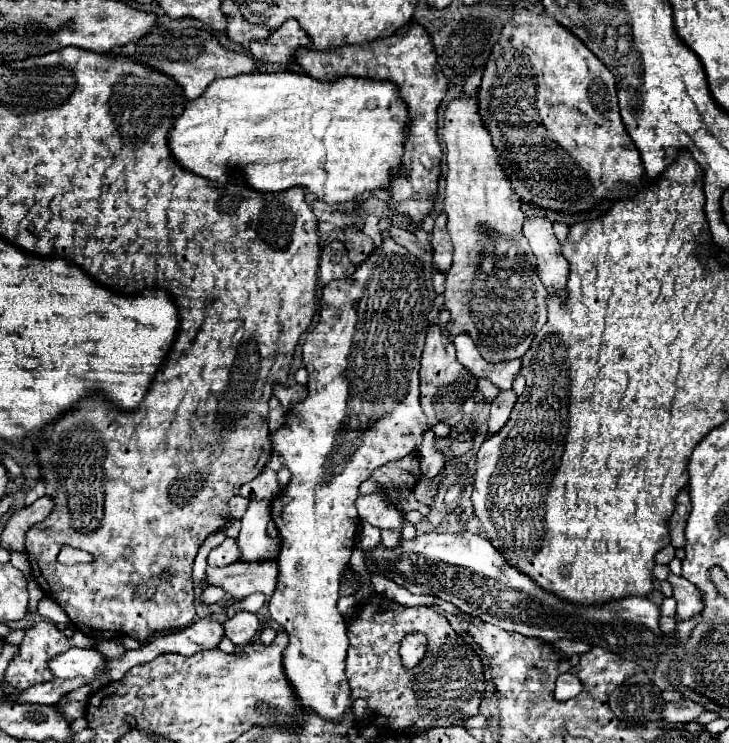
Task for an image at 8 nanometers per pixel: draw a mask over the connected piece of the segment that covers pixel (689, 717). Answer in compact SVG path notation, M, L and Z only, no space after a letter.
M677 701L677 703L667 703L663 709L663 719L671 723L691 723L697 717L705 713L705 707L695 701Z

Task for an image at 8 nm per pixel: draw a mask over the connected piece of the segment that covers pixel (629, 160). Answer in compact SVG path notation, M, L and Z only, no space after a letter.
M525 7L515 9L513 19L503 27L485 65L479 111L493 135L493 145L505 163L505 171L523 201L553 211L579 213L589 211L601 199L621 199L629 195L625 191L629 183L639 187L643 181L645 169L639 151L619 115L615 77L577 35L547 13Z

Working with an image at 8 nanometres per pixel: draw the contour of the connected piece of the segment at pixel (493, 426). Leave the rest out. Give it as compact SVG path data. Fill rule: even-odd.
M513 389L501 391L493 401L491 401L491 415L489 415L489 435L497 433L509 419L511 409L517 401L517 395Z

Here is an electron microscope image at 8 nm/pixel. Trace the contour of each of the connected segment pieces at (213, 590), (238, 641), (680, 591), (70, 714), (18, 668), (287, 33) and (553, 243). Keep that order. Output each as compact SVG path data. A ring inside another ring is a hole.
M211 585L211 587L207 587L203 593L201 593L201 603L205 603L205 605L211 605L211 603L217 603L217 601L221 601L225 597L225 591L221 589L221 587L215 587L215 585Z
M235 613L231 619L227 619L223 623L225 629L225 637L229 637L235 645L247 645L251 643L257 633L259 633L259 619L255 613Z
M669 573L667 581L673 585L673 597L677 599L675 621L687 621L687 619L697 617L703 611L701 591L681 575Z
M63 695L63 697L61 697L61 701L59 701L57 705L59 705L61 713L63 713L69 721L85 717L85 711L87 711L87 705L85 705L85 703L79 703L79 701L69 701L69 695Z
M39 621L35 623L33 627L27 629L21 645L19 645L19 651L17 655L9 661L9 667L5 671L5 681L7 685L11 685L13 689L27 689L27 687L33 687L33 685L39 685L39 683L47 683L49 679L53 679L53 673L49 671L49 659L65 653L69 647L81 647L89 649L96 644L93 639L85 637L81 631L75 631L73 639L67 639L55 623L51 621Z
M289 19L281 27L273 29L267 41L251 41L249 51L261 63L285 63L297 47L307 47L311 43L305 29L295 21Z
M527 215L523 223L523 235L527 237L533 255L537 259L537 273L547 289L555 289L565 295L565 279L569 275L569 263L561 255L559 241L553 235L553 221L549 217Z

